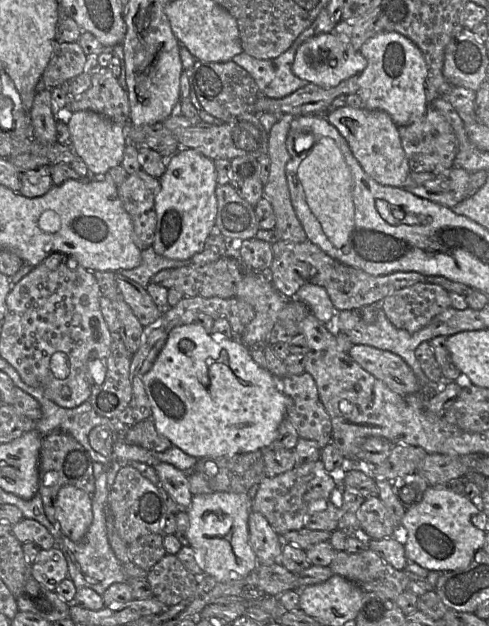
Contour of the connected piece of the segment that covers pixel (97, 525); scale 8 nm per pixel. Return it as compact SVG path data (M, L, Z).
M112 461L96 479L95 492L92 497L93 522L82 542L74 542L59 529L61 538L56 539L56 548L63 551L68 563L68 578L77 588L88 587L103 595L106 589L114 583L127 583L129 576L123 569L122 563L115 556L107 537L107 515L109 490L119 468L130 461Z

